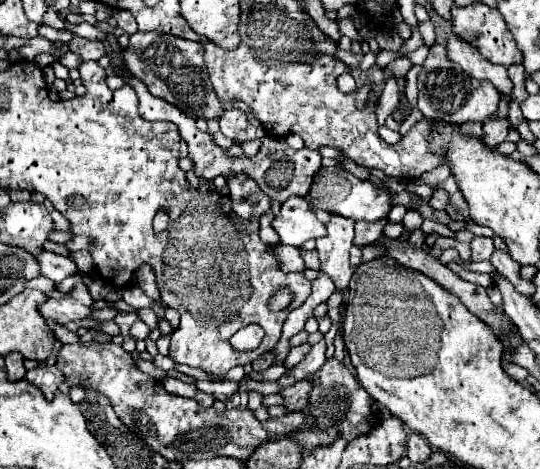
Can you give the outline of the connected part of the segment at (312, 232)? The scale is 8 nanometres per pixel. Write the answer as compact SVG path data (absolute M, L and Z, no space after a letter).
M292 196L282 204L282 210L274 218L272 226L278 232L282 244L290 244L296 248L306 240L326 236L326 226L308 208L308 200L300 196Z

